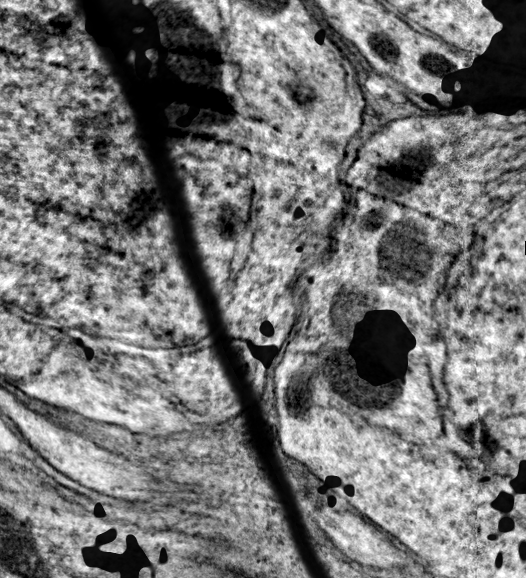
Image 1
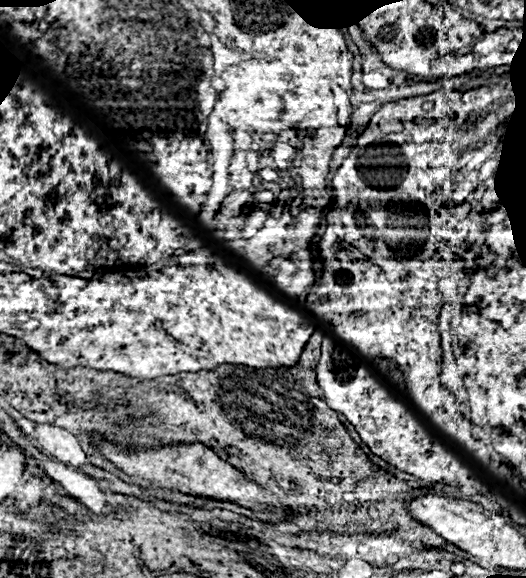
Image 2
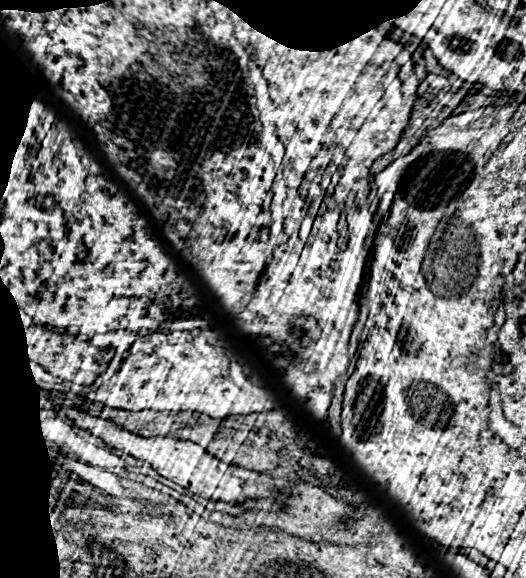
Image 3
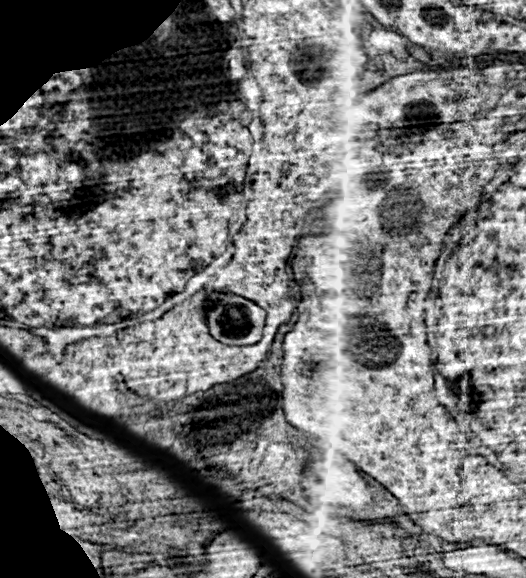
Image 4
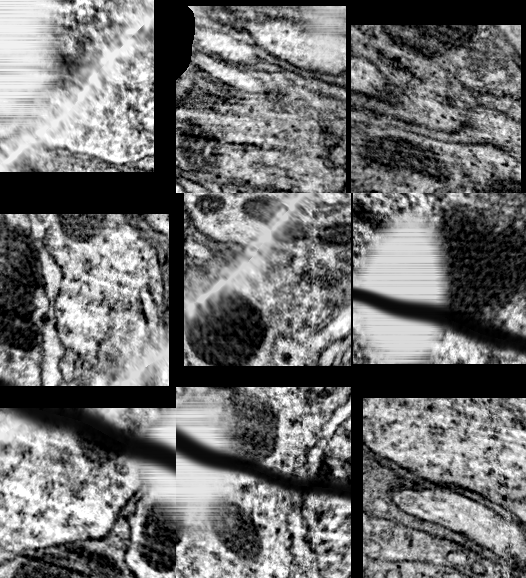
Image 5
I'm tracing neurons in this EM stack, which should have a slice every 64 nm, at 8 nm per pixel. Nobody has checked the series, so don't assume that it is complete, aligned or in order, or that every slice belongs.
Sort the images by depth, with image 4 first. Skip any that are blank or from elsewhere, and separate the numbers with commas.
4, 1, 3, 5, 2

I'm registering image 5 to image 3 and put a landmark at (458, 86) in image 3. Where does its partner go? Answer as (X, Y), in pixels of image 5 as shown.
(208, 246)

